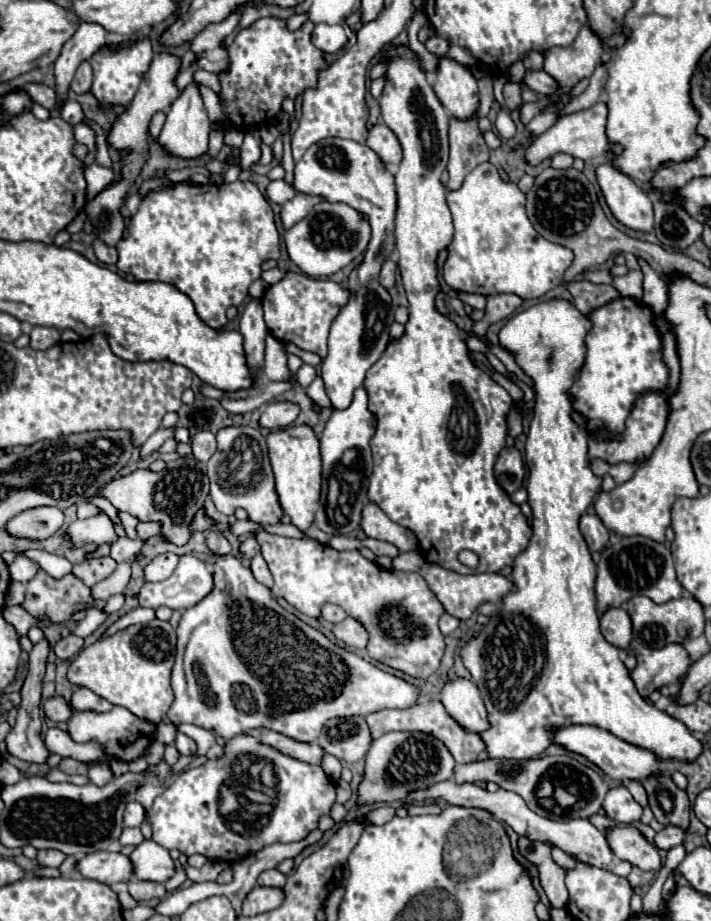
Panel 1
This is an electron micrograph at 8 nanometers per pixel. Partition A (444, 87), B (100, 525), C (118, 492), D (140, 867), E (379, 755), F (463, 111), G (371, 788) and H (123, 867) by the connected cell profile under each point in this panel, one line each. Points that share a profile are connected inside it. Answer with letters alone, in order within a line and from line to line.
A F
B
C
D
E G
H

